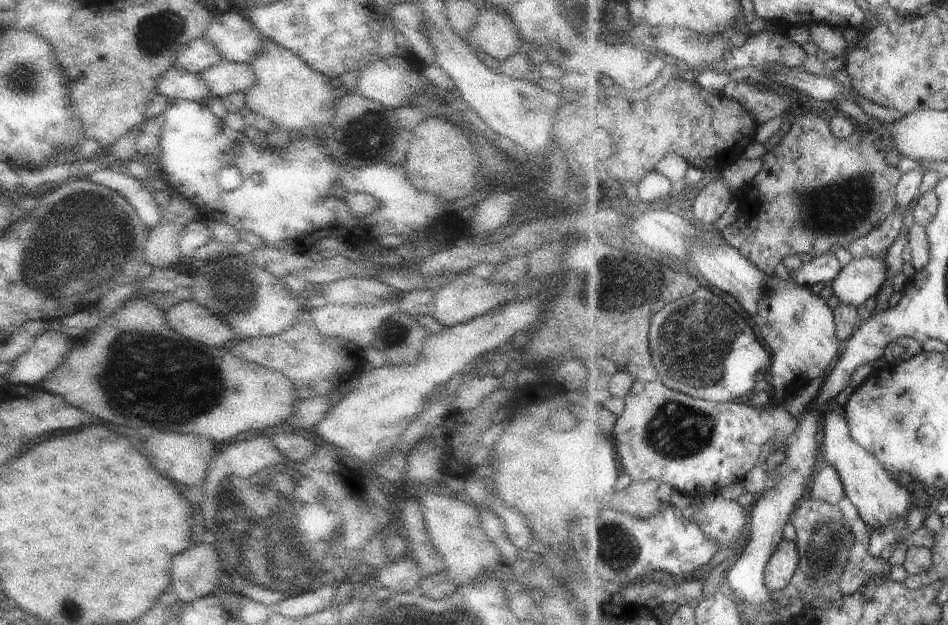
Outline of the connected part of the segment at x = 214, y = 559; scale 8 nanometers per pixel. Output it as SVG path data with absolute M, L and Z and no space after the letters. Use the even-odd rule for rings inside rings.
M193 543L172 558L170 585L177 600L189 602L213 594L219 582L220 556L212 543Z

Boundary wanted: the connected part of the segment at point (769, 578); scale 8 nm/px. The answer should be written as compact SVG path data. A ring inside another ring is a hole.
M783 539L767 563L764 577L768 589L779 594L791 584L800 566L800 552L793 541Z

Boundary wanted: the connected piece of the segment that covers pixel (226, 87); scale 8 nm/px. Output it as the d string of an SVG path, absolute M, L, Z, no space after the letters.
M224 60L204 70L200 77L210 94L222 100L234 92L244 92L254 79L252 71L246 64Z

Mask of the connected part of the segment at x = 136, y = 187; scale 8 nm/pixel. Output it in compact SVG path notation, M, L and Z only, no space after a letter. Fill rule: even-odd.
M99 167L85 178L95 184L113 189L123 196L149 230L159 224L163 210L155 203L153 191L145 187L139 179L105 167Z

